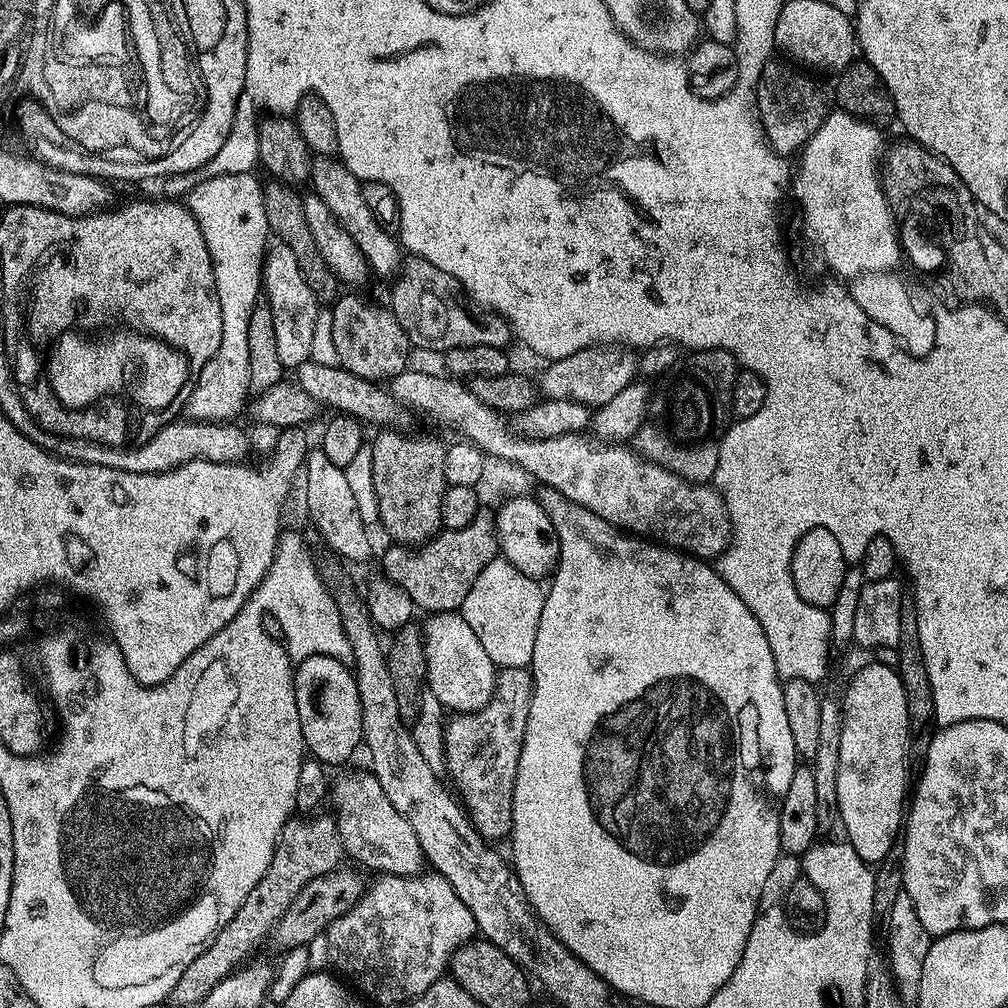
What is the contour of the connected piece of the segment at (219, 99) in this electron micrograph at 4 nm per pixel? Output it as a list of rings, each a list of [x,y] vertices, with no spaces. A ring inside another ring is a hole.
[[[220,48],[216,56],[204,56],[204,76],[208,76],[208,88],[212,88],[212,108],[208,108],[208,116],[204,116],[204,124],[192,132],[196,140],[192,140],[192,152],[188,156],[168,156],[168,160],[160,160],[157,177],[181,176],[196,171],[199,165],[210,162],[214,154],[218,154],[220,142],[230,134],[232,123],[236,117],[236,102],[244,92],[246,72],[240,72],[240,52],[228,52],[228,48]],[[232,60],[232,64],[228,64]]]

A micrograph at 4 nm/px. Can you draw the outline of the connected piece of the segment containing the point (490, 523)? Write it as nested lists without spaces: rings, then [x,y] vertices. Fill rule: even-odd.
[[[482,510],[474,522],[470,522],[470,526],[462,526],[462,530],[441,530],[428,543],[419,545],[415,550],[404,546],[388,547],[392,548],[384,552],[383,575],[406,590],[417,609],[425,608],[428,614],[454,612],[462,606],[466,594],[470,594],[474,578],[482,574],[490,561],[497,559],[496,518],[491,511]]]

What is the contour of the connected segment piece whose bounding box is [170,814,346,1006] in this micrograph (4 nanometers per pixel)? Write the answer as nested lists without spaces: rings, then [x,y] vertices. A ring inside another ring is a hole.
[[[320,815],[300,818],[304,820],[293,818],[284,823],[266,874],[258,882],[258,886],[254,886],[254,890],[246,894],[246,902],[238,906],[238,914],[234,914],[230,922],[226,922],[226,926],[216,935],[214,942],[210,942],[208,949],[198,954],[198,958],[194,958],[194,962],[190,962],[186,970],[182,970],[182,978],[178,978],[171,994],[171,1003],[200,1005],[206,994],[210,994],[210,990],[218,986],[218,982],[237,971],[249,959],[247,956],[267,936],[273,935],[276,923],[283,918],[286,910],[290,910],[294,898],[298,898],[300,891],[296,889],[296,882],[308,884],[314,878],[325,876],[341,867],[343,860],[340,859],[345,859],[346,853],[340,841],[338,826],[331,815]]]

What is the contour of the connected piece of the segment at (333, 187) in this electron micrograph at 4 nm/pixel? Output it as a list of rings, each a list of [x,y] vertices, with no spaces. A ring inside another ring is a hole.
[[[339,158],[333,160],[313,159],[312,171],[310,173],[310,184],[313,184],[315,195],[330,206],[330,210],[345,230],[354,238],[354,242],[362,250],[368,260],[369,269],[380,276],[391,277],[399,269],[402,263],[401,245],[397,237],[392,236],[387,227],[381,224],[378,217],[372,213],[370,206],[364,197],[364,184],[355,176],[350,174],[350,170],[344,165],[344,161]]]

